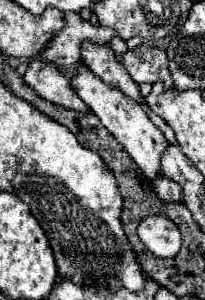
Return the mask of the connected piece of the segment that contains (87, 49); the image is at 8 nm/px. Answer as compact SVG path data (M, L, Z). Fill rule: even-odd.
M84 43L82 45L82 59L84 65L90 67L90 71L102 79L104 83L118 87L124 95L138 103L146 103L146 99L140 93L140 87L126 75L126 69L118 63L114 51L110 45L94 45L94 43Z

